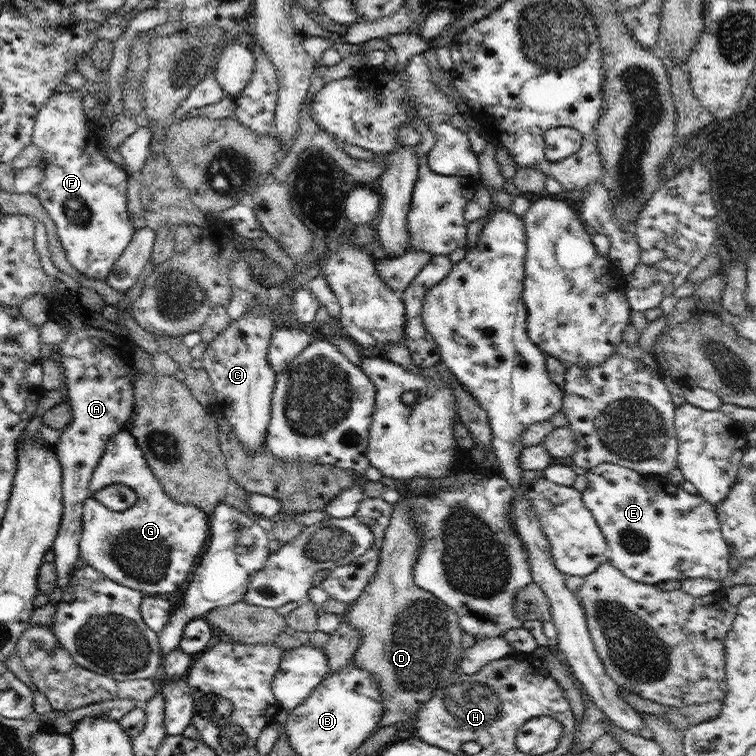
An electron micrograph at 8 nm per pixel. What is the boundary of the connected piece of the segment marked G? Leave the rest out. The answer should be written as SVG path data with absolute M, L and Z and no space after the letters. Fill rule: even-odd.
M128 428L118 430L106 443L89 488L92 494L84 501L79 542L81 563L92 566L118 584L146 595L178 590L199 564L209 542L210 517L206 512L194 504L176 502L164 492ZM116 483L129 486L137 494L135 504L122 512L107 508L93 496L97 490Z

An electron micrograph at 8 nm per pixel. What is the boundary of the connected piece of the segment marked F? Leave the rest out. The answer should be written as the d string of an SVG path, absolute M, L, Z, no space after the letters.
M84 88L72 90L68 94L52 94L38 112L31 142L42 150L44 180L35 193L56 225L67 261L86 277L105 281L136 232L135 223L130 219L127 209L130 174L112 162L100 145L96 120L90 120L84 114L84 94Z

